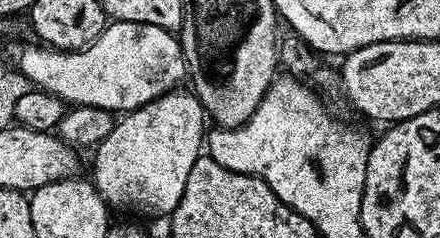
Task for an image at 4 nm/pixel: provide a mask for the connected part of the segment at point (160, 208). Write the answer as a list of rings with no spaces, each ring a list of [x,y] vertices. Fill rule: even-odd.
[[[170,90],[164,96],[158,96],[138,109],[129,110],[115,122],[108,138],[95,146],[92,180],[98,193],[111,208],[118,207],[136,213],[166,217],[178,206],[192,165],[198,156],[201,156],[202,139],[204,141],[206,137],[205,109],[193,92],[184,90]]]

